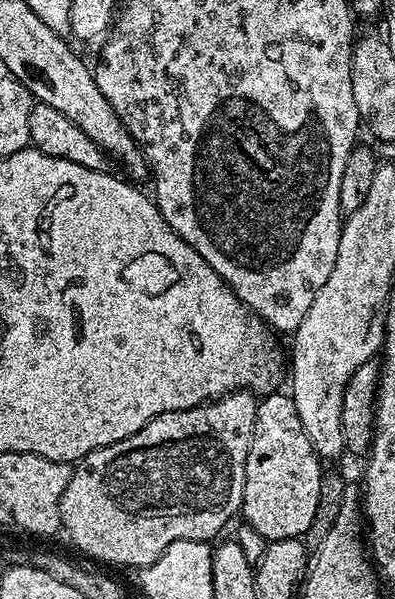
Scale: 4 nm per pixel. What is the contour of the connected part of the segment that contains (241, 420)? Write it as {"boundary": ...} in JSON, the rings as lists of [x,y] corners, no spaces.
{"boundary":[[[243,389],[232,391],[222,396],[221,399],[211,399],[199,407],[189,407],[183,411],[166,411],[157,415],[144,429],[132,433],[132,437],[124,437],[124,441],[116,441],[112,445],[104,445],[83,459],[73,464],[74,472],[68,481],[68,489],[64,489],[58,512],[62,518],[61,530],[70,534],[70,539],[90,559],[99,559],[102,563],[115,563],[118,567],[135,567],[141,569],[152,565],[172,545],[172,541],[200,541],[205,543],[213,540],[213,535],[218,535],[226,527],[226,522],[233,515],[237,516],[242,510],[244,497],[244,469],[248,461],[248,449],[252,445],[252,433],[256,429],[256,409],[259,400],[253,391]]]}

